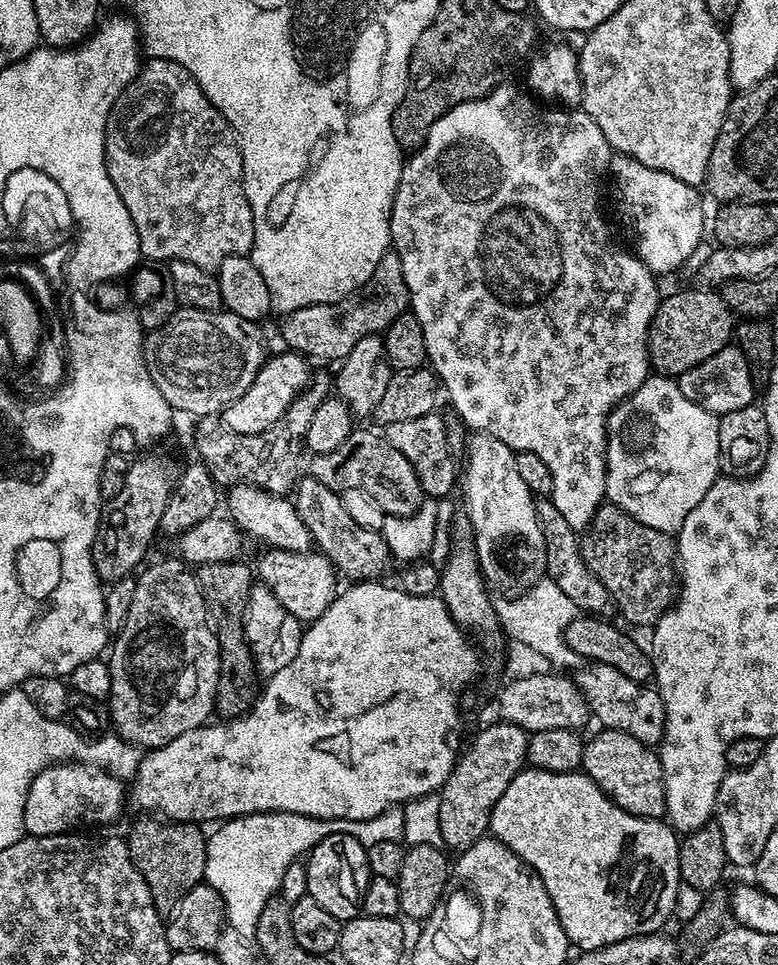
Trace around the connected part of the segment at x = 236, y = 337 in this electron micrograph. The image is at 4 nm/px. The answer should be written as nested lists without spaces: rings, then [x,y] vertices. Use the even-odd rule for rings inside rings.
[[[197,308],[177,310],[173,316],[155,333],[156,341],[146,348],[147,364],[158,390],[166,398],[166,402],[177,413],[189,412],[192,418],[211,416],[223,413],[224,407],[234,402],[254,382],[266,359],[264,344],[260,341],[260,332],[255,323],[243,320],[227,310],[203,312]]]

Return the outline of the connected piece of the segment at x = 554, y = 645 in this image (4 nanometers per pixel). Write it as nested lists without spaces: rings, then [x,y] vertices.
[[[541,579],[533,588],[527,592],[521,592],[515,598],[508,598],[505,604],[495,605],[496,618],[499,627],[504,628],[509,641],[522,642],[531,649],[538,650],[544,654],[550,662],[560,670],[572,668],[576,670],[581,667],[582,657],[564,640],[566,626],[575,620],[578,615],[578,607],[562,589],[559,588],[555,579]]]

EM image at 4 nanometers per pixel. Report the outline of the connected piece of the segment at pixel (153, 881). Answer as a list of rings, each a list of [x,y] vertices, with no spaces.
[[[160,822],[140,824],[126,836],[132,865],[142,874],[152,895],[156,911],[167,914],[195,884],[204,880],[204,853],[206,836],[192,822]]]

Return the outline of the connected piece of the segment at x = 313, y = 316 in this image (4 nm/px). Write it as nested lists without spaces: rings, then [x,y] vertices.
[[[389,250],[363,288],[333,304],[315,304],[287,313],[280,332],[291,351],[308,358],[313,356],[316,360],[340,362],[354,346],[358,346],[358,342],[362,342],[362,338],[383,333],[408,307],[408,287],[402,274],[402,262],[395,251]]]

